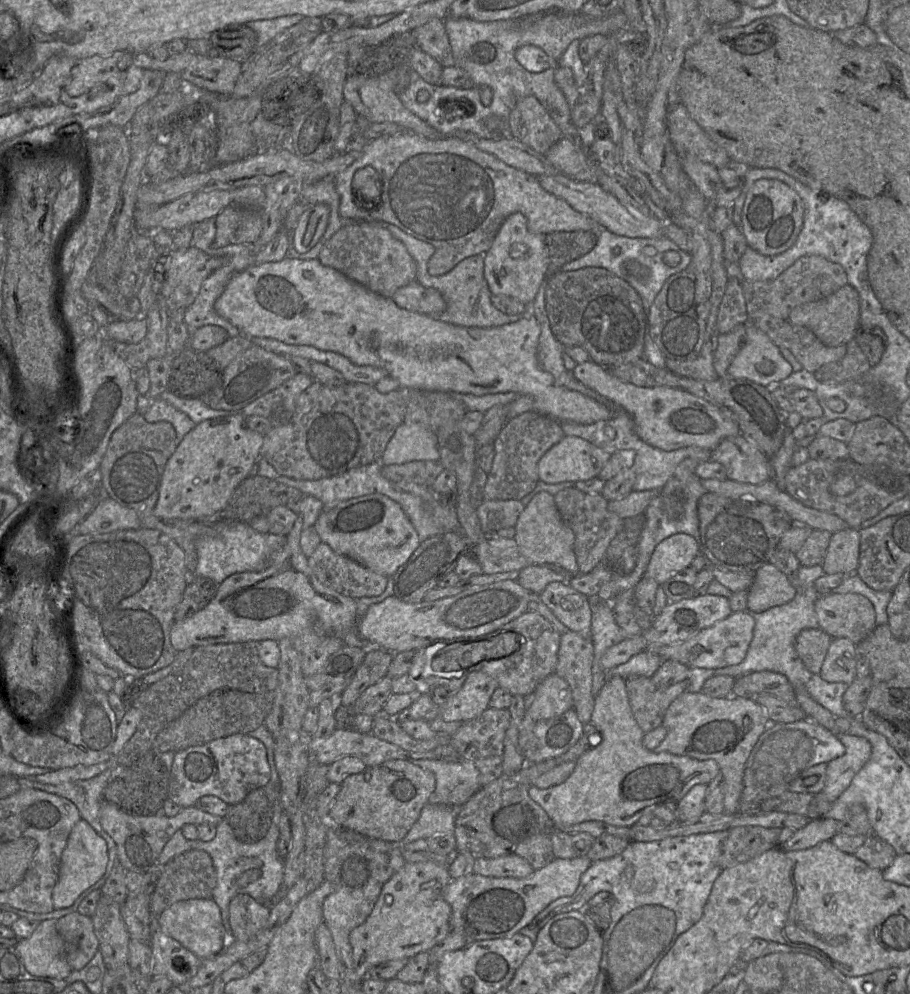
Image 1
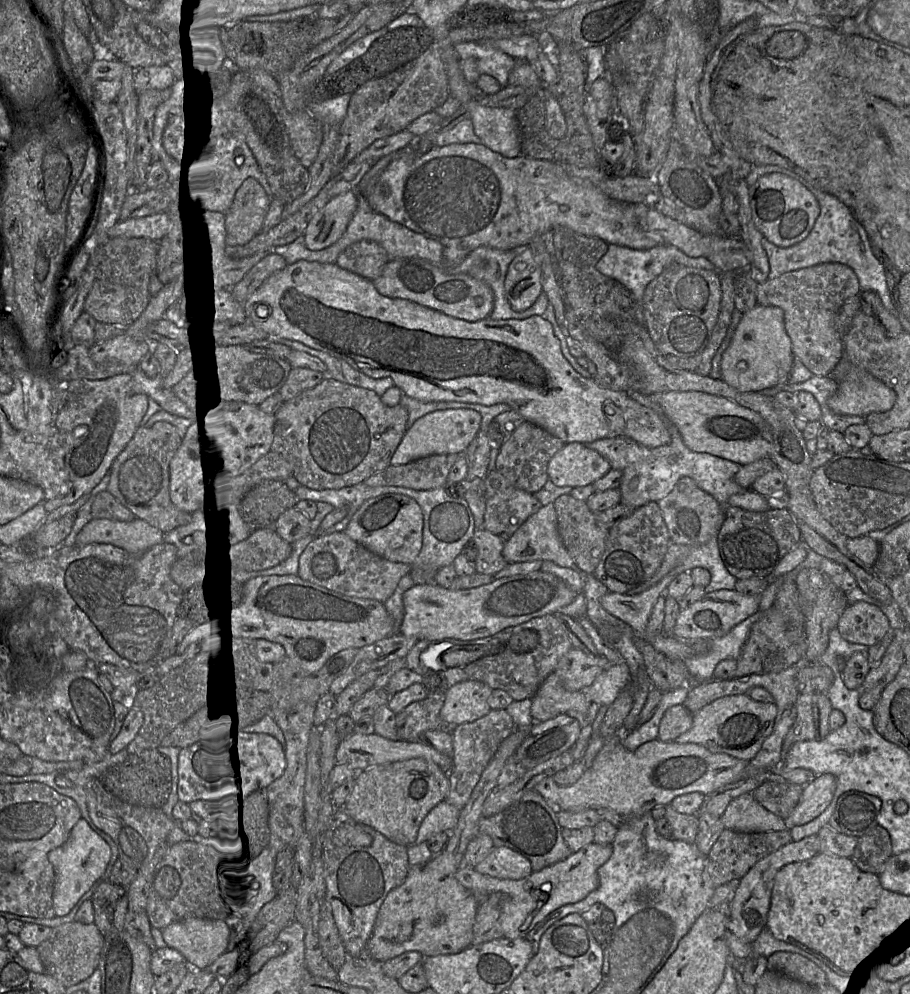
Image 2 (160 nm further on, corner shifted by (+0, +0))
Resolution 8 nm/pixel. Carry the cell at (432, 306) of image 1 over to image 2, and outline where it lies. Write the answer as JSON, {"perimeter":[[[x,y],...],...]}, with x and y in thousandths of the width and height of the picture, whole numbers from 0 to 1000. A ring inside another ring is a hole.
{"perimeter":[[[460,260],[426,263],[419,277],[409,285],[421,298],[448,302],[515,324],[536,320],[543,308],[542,293],[534,285],[510,275],[491,276],[475,265]]]}

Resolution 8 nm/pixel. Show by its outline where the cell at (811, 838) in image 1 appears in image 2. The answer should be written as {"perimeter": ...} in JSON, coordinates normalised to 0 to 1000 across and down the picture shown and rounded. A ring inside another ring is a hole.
{"perimeter":[[[891,840],[879,846],[869,846],[854,856],[833,866],[821,879],[812,885],[809,898],[799,911],[800,921],[813,936],[813,945],[827,949],[836,937],[842,933],[846,914],[847,899],[851,883],[862,871],[888,865],[901,857],[901,848],[898,840]]]}

